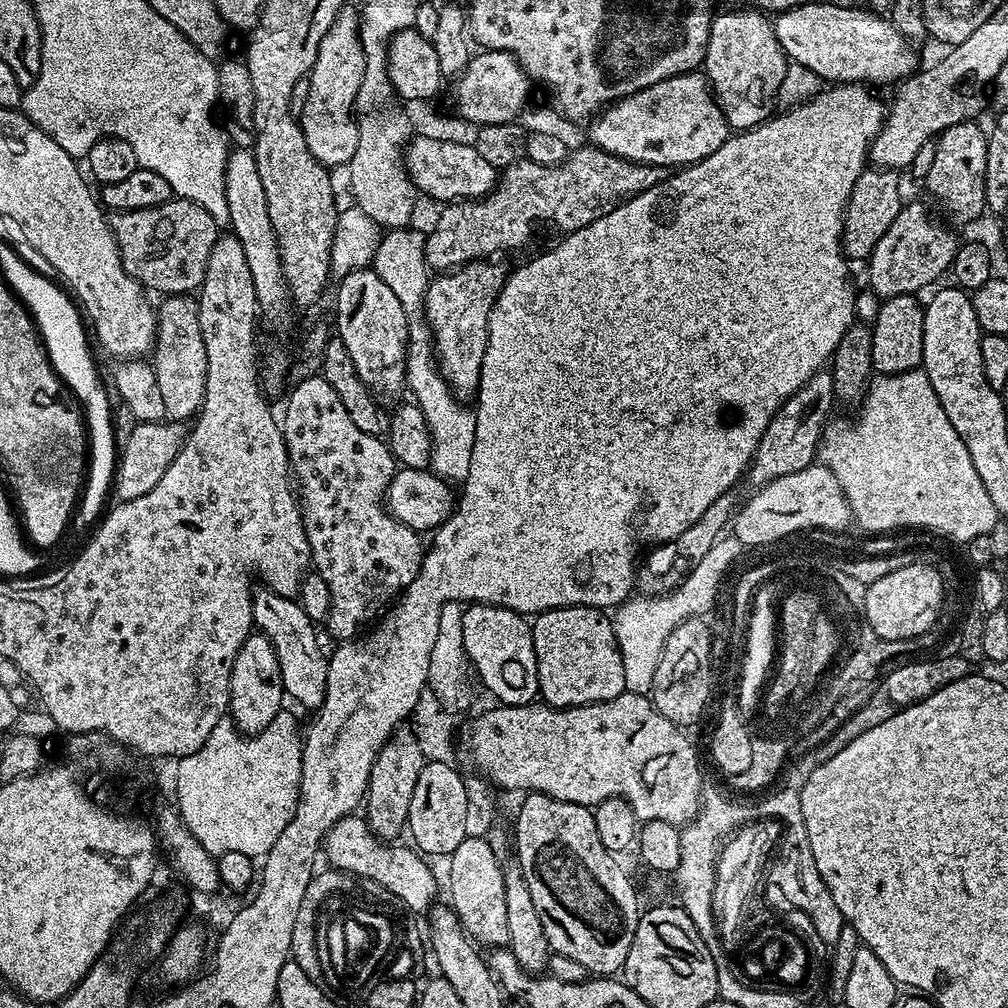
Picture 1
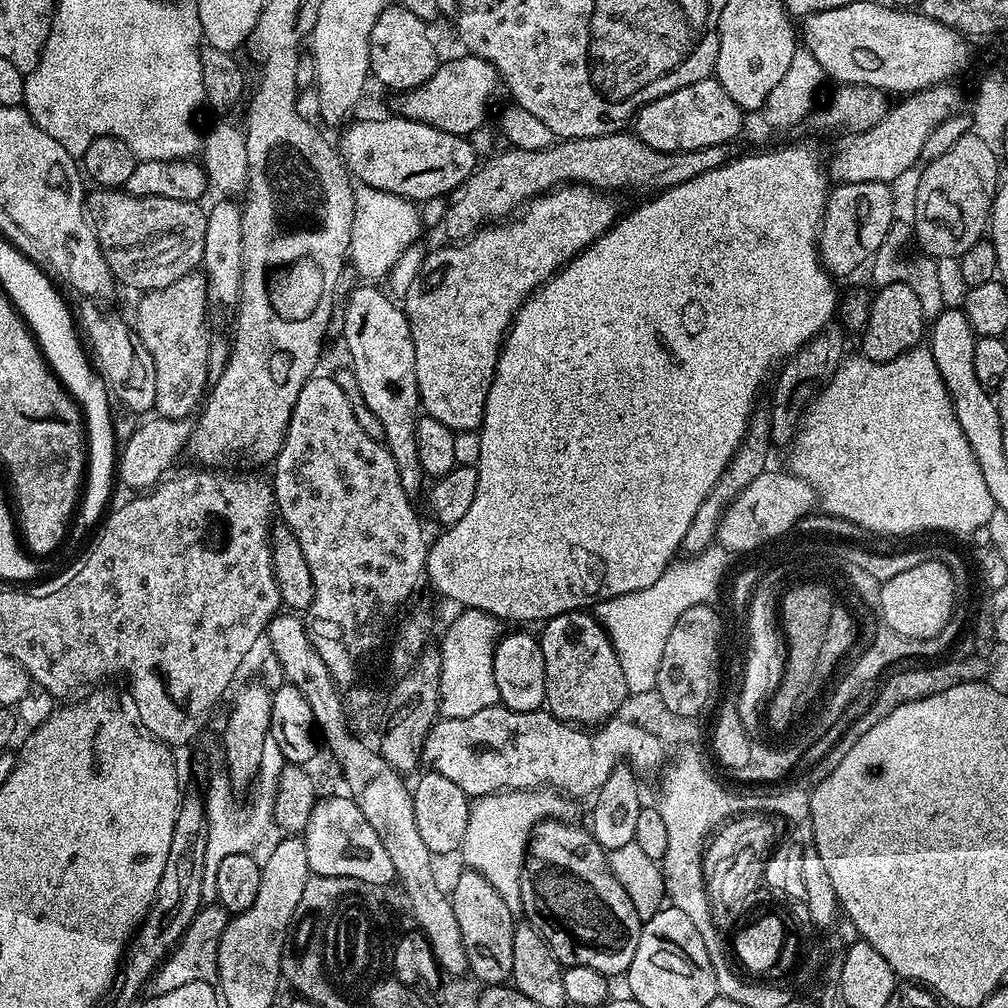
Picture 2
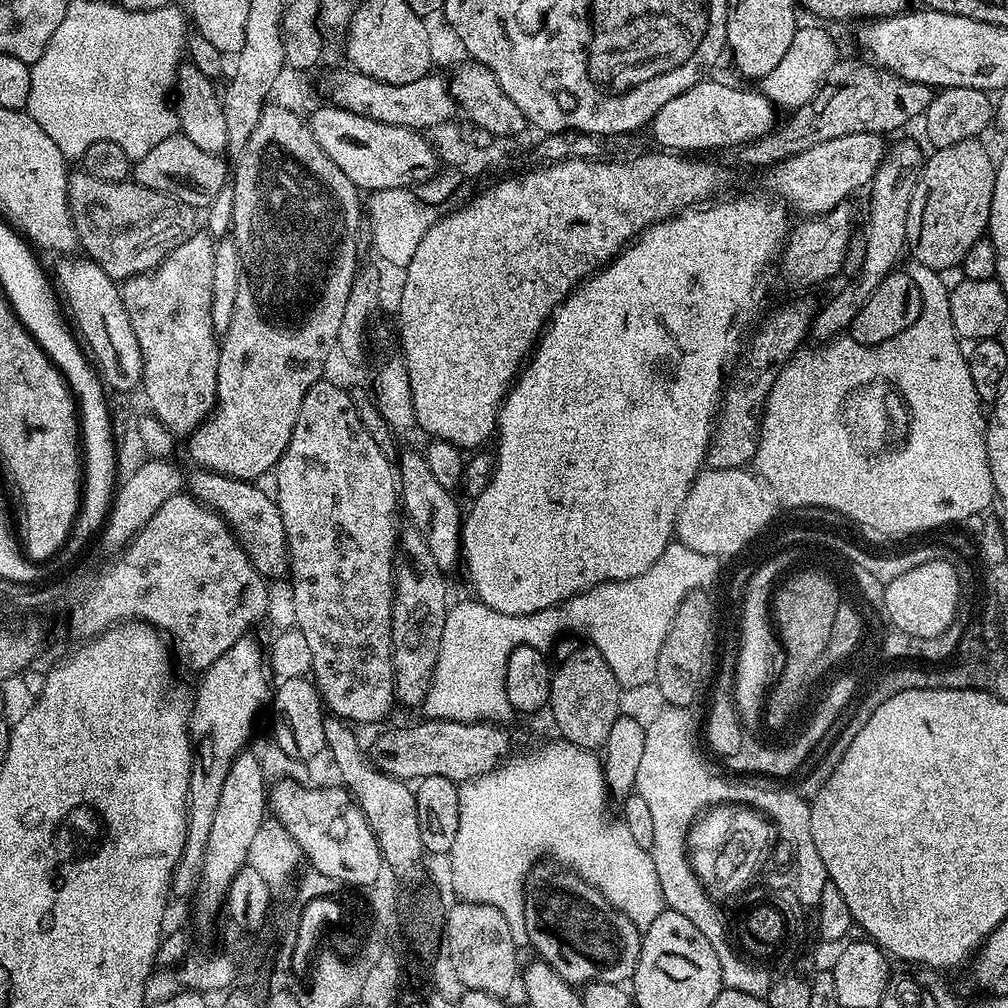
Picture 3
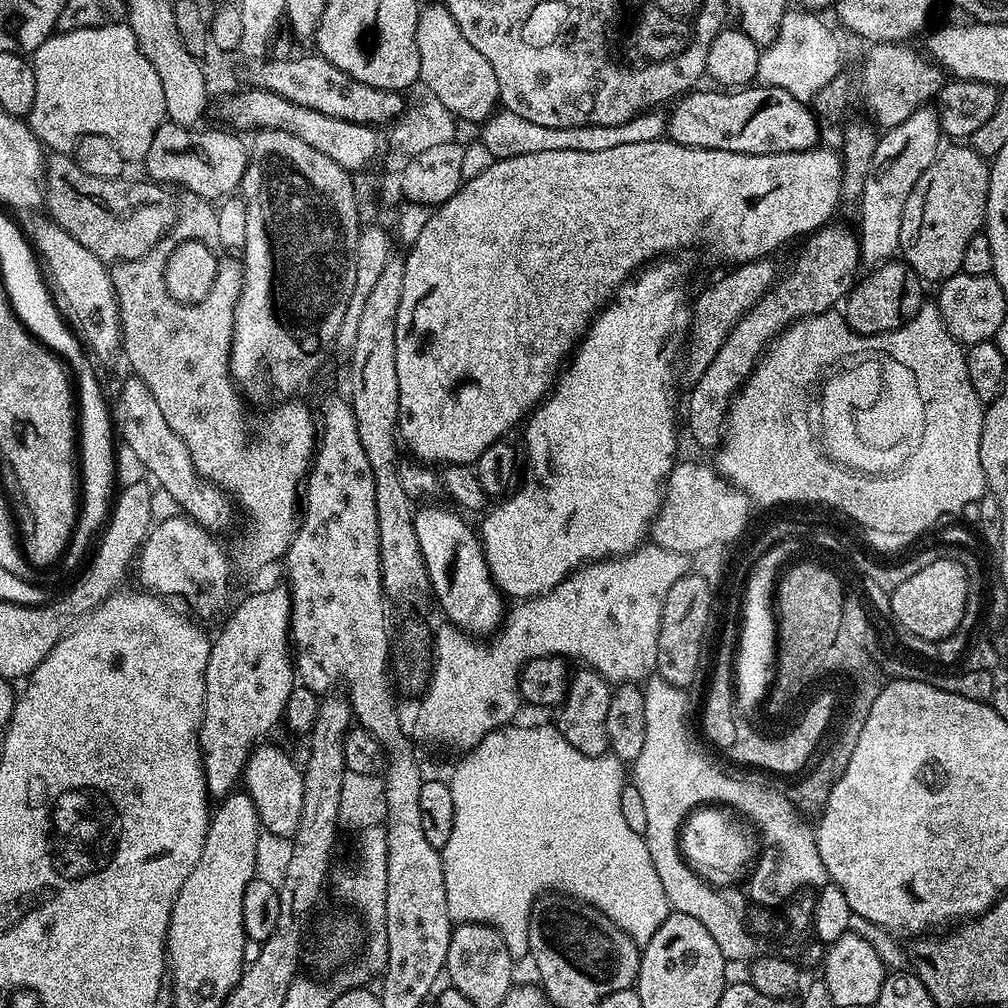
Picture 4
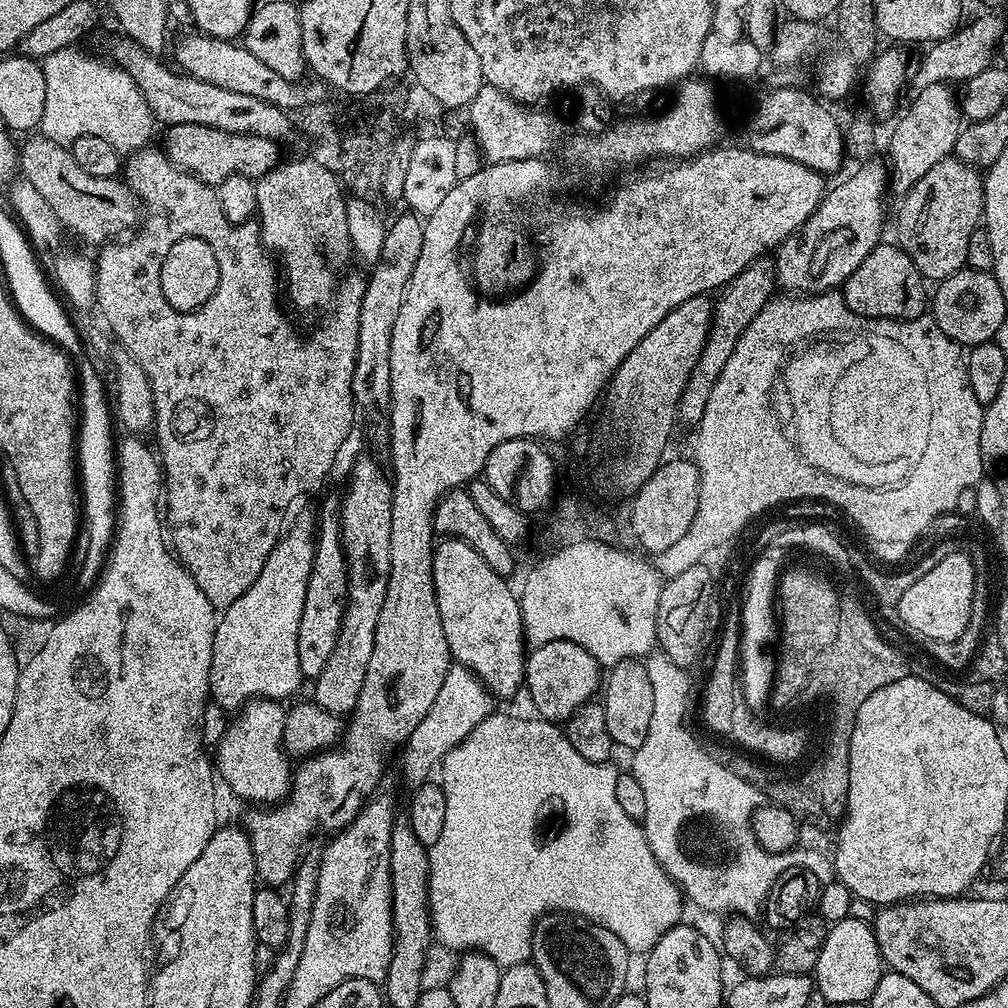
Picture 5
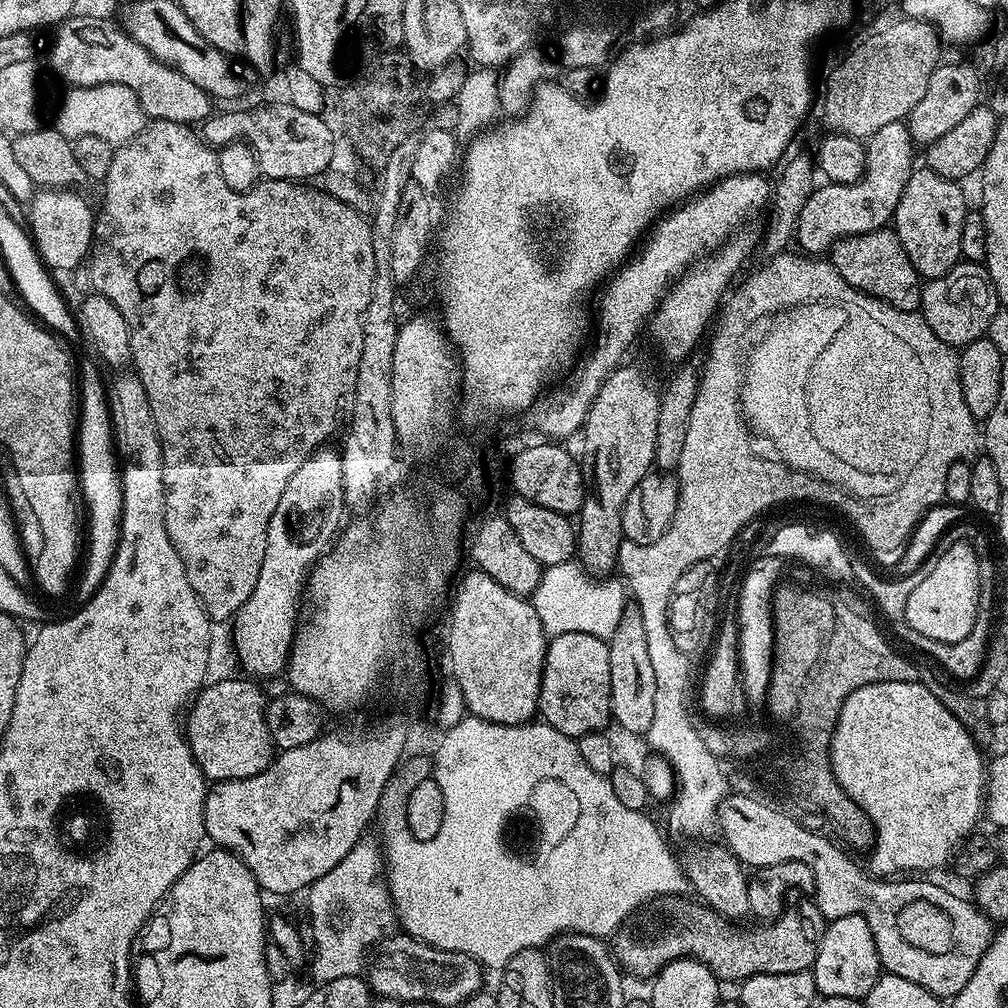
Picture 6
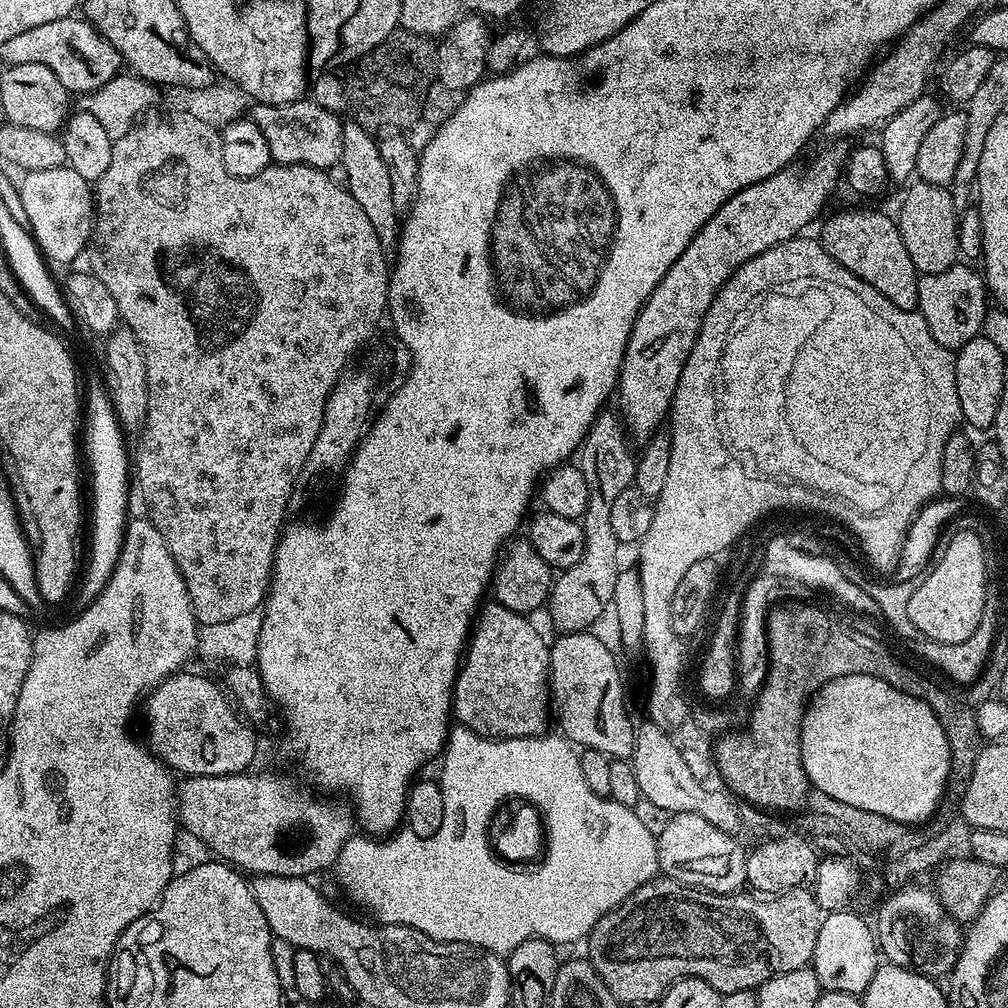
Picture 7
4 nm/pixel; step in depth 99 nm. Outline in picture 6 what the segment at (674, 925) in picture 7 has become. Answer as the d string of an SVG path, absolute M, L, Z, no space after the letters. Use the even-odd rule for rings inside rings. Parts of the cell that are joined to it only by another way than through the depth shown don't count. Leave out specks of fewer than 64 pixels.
M687 895L658 896L648 901L642 908L636 909L617 932L610 937L612 955L625 973L633 972L636 976L655 977L667 964L675 960L697 960L716 975L717 980L743 982L758 974L786 974L787 972L807 972L816 963L816 946L822 935L821 929L808 916L800 912L785 911L783 916L771 922L761 923L760 928L748 928L743 932L731 920L725 920L715 910L699 899L687 900Z

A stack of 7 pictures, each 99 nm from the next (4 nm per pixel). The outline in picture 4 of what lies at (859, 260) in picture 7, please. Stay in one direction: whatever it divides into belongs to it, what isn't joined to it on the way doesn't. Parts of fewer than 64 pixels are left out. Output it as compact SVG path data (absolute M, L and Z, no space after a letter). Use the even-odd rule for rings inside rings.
M889 262L873 267L869 272L872 273L868 277L865 275L853 287L842 304L844 321L854 331L862 335L893 332L894 329L901 328L902 325L910 322L920 313L920 307L926 303L926 296L924 296L925 285L909 264Z

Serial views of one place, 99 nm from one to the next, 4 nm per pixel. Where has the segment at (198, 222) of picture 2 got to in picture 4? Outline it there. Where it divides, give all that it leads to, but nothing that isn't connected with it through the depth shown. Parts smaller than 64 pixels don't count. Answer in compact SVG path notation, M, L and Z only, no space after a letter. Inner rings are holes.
M52 154L46 160L46 208L49 208L51 219L55 220L58 226L62 226L62 230L66 230L66 234L70 234L70 238L78 238L78 242L82 242L82 246L86 246L86 250L90 250L90 254L94 254L94 258L98 258L109 266L115 266L126 262L127 260L137 260L142 258L154 245L159 242L163 236L169 235L172 225L176 222L178 215L178 204L167 187L161 186L155 182L144 180L128 180L129 178L94 178L94 174L86 174L86 170L82 170L82 166L78 166L75 159L68 154Z

